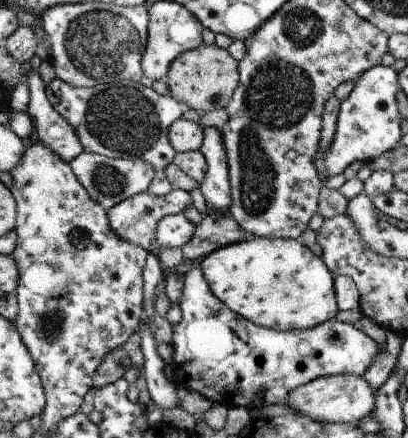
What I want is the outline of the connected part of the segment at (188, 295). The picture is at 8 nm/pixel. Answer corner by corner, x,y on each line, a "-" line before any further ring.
196,263
185,274
184,288
178,305
182,311
179,324
173,326
172,367
179,386
200,393
214,403
245,406
249,411
276,403
286,403
286,395
296,387
313,382
323,376
363,376
375,357
386,351
356,324
337,321
335,318
304,330
277,331
253,323
237,315
220,300
209,287
202,269

